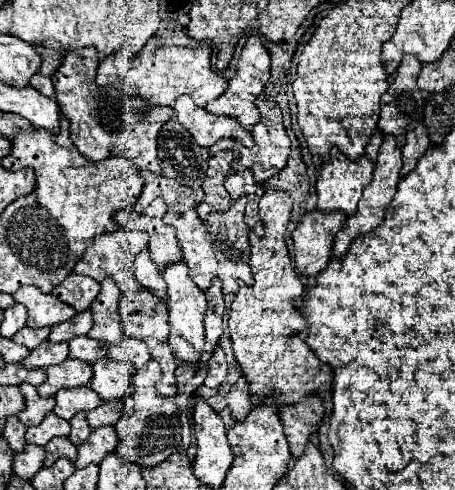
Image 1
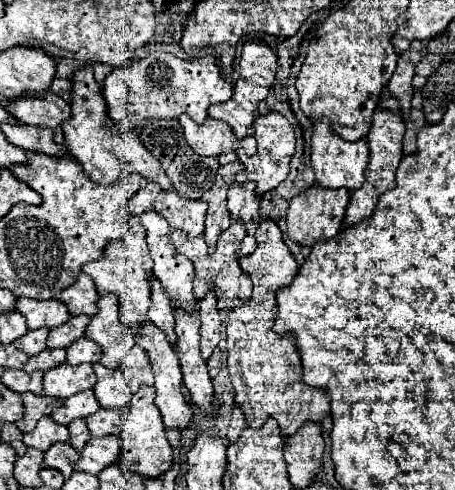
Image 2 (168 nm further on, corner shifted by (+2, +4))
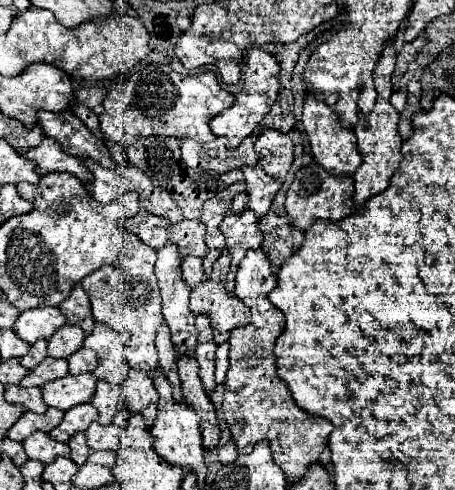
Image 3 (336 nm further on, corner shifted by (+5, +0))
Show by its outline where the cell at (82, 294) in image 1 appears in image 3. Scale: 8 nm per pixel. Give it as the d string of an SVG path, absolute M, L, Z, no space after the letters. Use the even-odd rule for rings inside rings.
M76 285L72 289L70 297L60 305L60 311L70 325L80 325L86 335L92 331L92 325L94 325L92 307L90 307L90 299L86 291L82 289L82 285Z

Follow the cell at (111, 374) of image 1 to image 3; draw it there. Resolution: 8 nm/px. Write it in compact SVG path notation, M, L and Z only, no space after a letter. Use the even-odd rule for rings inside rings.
M104 379L98 381L96 385L96 393L92 397L92 405L98 409L98 423L108 425L112 423L116 411L118 411L118 403L120 403L120 387L112 385Z

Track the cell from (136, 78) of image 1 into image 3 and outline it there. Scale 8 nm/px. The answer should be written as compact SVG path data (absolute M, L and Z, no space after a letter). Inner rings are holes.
M152 63L144 71L132 73L126 81L112 85L100 115L100 129L106 139L124 147L136 143L146 135L170 135L192 137L194 141L212 141L216 135L210 131L210 119L234 103L234 95L224 91L214 73L180 75L170 65Z

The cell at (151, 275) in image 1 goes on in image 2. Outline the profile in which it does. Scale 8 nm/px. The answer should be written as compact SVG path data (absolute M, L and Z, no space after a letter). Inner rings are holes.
M153 277L151 279L151 287L153 287L153 293L151 293L151 307L149 307L149 319L159 327L163 329L163 333L167 335L169 343L173 345L175 349L175 343L177 343L177 337L175 337L175 331L173 331L173 309L169 305L169 299L165 295L165 289L161 287L161 283Z

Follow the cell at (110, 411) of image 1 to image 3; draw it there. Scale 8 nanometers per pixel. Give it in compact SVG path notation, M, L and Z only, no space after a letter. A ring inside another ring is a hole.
M98 421L90 423L86 429L86 441L90 449L110 449L110 451L118 451L118 443L122 439L122 427L118 427L116 423L110 425L100 425Z

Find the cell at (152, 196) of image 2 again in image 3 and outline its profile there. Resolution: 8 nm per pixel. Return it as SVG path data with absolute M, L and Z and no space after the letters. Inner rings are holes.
M138 211L134 217L126 219L124 225L152 249L158 249L164 243L176 243L182 257L206 257L208 253L208 247L204 243L206 225L200 219L182 219L180 223L170 223L160 215Z

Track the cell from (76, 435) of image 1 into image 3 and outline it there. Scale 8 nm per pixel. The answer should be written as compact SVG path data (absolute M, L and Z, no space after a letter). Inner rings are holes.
M76 433L74 437L70 437L68 445L70 445L70 459L72 459L74 463L82 465L82 463L88 459L88 453L90 453L90 449L88 449L88 445L86 445L84 433Z

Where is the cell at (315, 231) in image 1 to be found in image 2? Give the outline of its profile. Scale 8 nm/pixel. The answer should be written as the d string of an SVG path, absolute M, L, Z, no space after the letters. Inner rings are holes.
M317 183L307 187L305 191L297 193L289 201L289 209L287 209L287 231L289 231L289 237L295 243L307 245L307 247L311 247L317 239L335 237L343 227L349 195L351 193L345 191L345 189L325 189L325 187L317 185Z

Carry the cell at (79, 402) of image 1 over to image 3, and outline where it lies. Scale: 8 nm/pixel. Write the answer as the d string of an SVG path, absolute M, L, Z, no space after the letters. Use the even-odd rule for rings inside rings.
M84 403L78 407L72 407L64 413L64 419L58 427L50 431L50 435L56 441L68 441L76 431L86 431L86 427L98 419L98 411L92 407L92 403Z

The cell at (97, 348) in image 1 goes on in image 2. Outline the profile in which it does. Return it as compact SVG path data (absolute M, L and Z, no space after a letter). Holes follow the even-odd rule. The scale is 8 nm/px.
M77 339L71 347L67 347L67 363L81 365L81 363L97 363L101 359L101 347L91 339Z

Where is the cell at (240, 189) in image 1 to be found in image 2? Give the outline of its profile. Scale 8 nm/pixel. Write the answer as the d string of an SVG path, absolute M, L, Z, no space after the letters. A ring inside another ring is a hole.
M245 183L245 185L233 185L227 193L227 209L231 219L241 221L243 225L247 223L259 223L259 197L255 195L255 185Z

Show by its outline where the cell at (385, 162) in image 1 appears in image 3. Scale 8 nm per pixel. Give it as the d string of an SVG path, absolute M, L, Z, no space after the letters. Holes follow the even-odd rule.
M390 41L390 47L386 47L386 51L382 53L380 63L376 65L376 75L374 75L374 83L376 83L376 105L372 109L372 113L354 127L354 133L358 137L358 151L362 155L362 165L358 167L358 171L354 173L354 205L362 207L370 197L386 191L390 177L396 173L396 169L400 167L402 155L400 155L400 147L402 147L402 137L398 135L398 111L392 107L390 103L390 95L392 95L392 73L394 73L394 63L396 63L396 51L394 51L394 41Z

